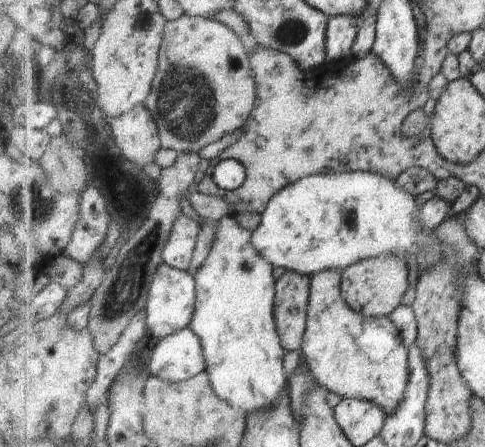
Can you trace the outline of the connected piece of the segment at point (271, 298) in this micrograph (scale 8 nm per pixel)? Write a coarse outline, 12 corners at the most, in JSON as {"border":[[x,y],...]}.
{"border":[[220,221],[189,325],[217,394],[247,413],[290,378],[274,265]]}

